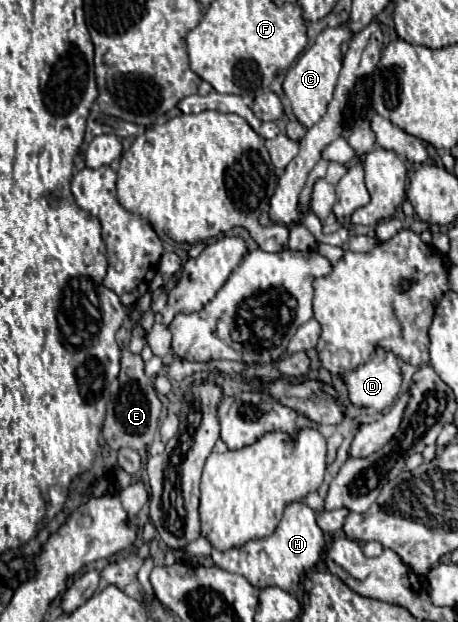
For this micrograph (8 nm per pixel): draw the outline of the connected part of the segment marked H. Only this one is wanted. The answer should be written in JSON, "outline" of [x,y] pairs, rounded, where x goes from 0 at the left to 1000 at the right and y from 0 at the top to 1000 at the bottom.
{"outline":[[[633,809],[620,818],[611,841],[590,863],[541,870],[528,879],[498,883],[493,889],[476,889],[476,892],[463,889],[463,895],[480,915],[537,928],[550,944],[576,947],[603,941],[629,953],[642,953],[651,947],[655,924],[672,912],[699,902],[703,886],[707,886],[707,860],[703,850],[690,844],[690,822],[681,822],[664,809]]]}

